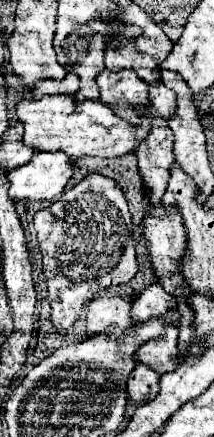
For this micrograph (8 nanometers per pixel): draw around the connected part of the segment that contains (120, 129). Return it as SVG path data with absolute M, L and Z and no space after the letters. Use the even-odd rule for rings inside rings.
M45 96L37 102L23 98L17 104L17 118L25 126L23 144L45 150L57 152L63 150L69 158L77 160L81 156L101 156L101 158L117 158L133 152L137 144L149 134L151 124L149 116L143 118L143 126L131 126L129 122L115 116L115 112L103 102L73 102L71 96Z

